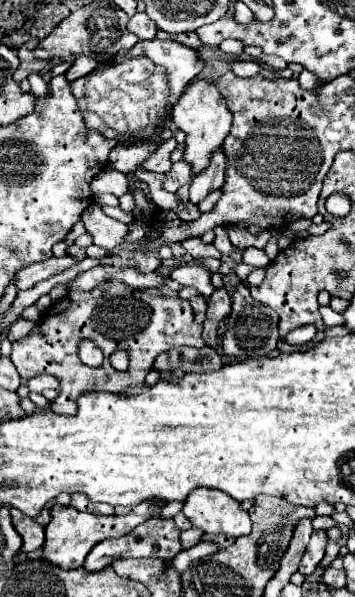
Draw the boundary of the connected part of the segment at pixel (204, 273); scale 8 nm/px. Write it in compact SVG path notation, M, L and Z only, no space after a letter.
M187 263L187 265L181 265L181 267L175 267L171 271L171 277L175 281L179 281L181 285L189 285L189 287L195 287L205 299L211 297L213 293L213 283L211 283L211 271L205 269L203 265L197 265L197 263Z

